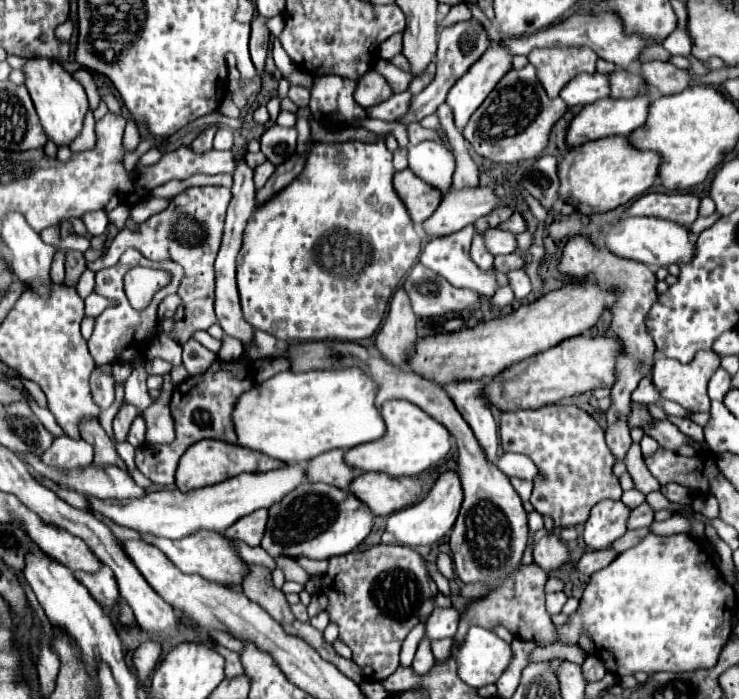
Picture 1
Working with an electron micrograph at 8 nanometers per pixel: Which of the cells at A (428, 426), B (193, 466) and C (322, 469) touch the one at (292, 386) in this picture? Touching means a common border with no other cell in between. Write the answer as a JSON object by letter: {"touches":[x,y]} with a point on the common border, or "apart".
{"A":{"touches":[376,439]},"B":{"touches":[262,452]},"C":{"touches":[324,453]}}

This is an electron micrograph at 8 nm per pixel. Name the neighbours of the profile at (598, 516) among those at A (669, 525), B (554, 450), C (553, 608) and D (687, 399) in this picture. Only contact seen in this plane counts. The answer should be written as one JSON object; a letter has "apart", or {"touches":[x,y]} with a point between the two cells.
{"A":"apart","B":{"touches":[597,503]},"C":"apart","D":"apart"}

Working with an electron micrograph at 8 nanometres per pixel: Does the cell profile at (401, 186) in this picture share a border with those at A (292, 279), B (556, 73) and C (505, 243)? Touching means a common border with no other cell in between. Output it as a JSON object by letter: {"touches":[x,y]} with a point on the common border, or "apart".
{"A":{"touches":[402,201]},"B":"apart","C":"apart"}

